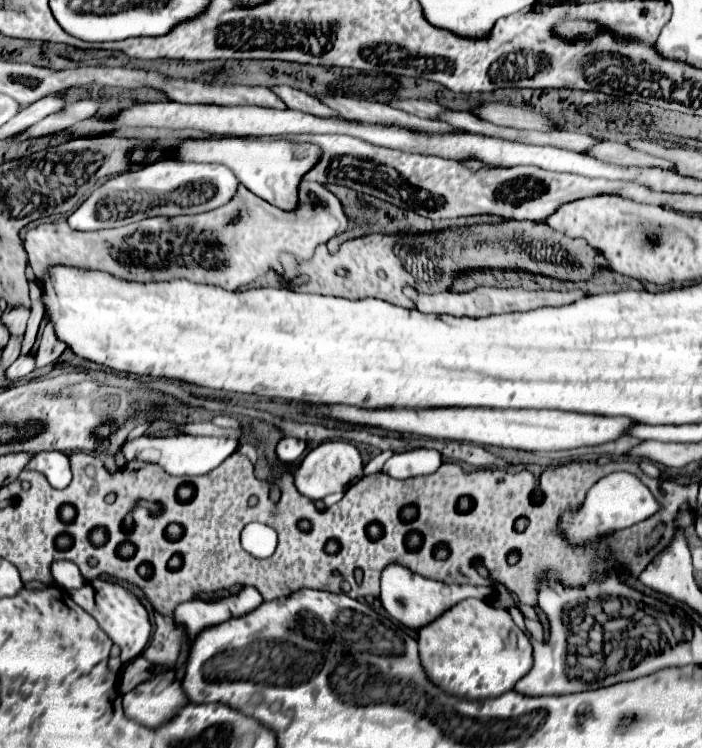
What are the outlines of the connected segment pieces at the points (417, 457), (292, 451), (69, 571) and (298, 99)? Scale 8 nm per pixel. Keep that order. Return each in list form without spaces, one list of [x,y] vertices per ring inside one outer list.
[[[414,449],[392,455],[386,465],[384,473],[394,479],[408,479],[424,473],[434,473],[442,465],[442,455],[434,449]]]
[[[282,439],[278,445],[276,445],[276,455],[282,463],[294,463],[298,461],[298,457],[304,455],[308,443],[300,441],[300,439]]]
[[[56,561],[51,567],[54,582],[64,589],[78,589],[86,585],[84,575],[72,561]]]
[[[276,85],[276,87],[270,87],[290,109],[300,109],[300,111],[306,111],[306,113],[314,113],[314,115],[338,115],[334,113],[330,107],[326,107],[324,103],[320,103],[316,97],[304,93],[304,91],[298,91],[294,87],[288,87],[288,85]]]

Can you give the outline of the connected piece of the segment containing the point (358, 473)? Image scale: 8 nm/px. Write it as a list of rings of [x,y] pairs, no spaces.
[[[324,441],[318,447],[310,449],[308,455],[302,459],[300,467],[294,471],[294,485],[304,497],[312,501],[320,501],[326,495],[346,491],[358,477],[362,477],[362,473],[364,473],[364,461],[360,451],[352,443]]]

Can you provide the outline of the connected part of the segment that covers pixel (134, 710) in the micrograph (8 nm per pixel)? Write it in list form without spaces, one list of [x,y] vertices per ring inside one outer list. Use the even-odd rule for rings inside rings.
[[[166,671],[136,685],[124,695],[124,711],[136,723],[146,727],[160,727],[166,723],[180,705],[188,703],[176,673]]]

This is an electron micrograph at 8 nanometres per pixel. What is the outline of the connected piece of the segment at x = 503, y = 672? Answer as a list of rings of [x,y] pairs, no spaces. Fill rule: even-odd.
[[[464,599],[462,603],[454,605],[446,615],[440,615],[434,623],[428,623],[420,629],[420,657],[430,671],[430,679],[446,687],[450,693],[466,697],[466,699],[486,699],[498,697],[510,689],[514,689],[516,681],[522,679],[532,667],[532,651],[530,641],[524,631],[514,623],[508,609],[494,607],[482,599]]]

